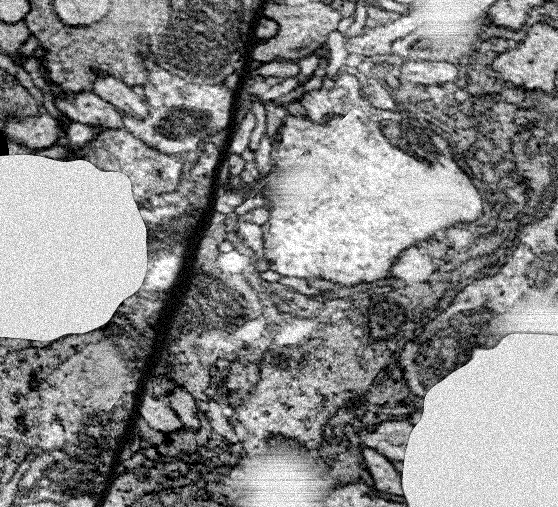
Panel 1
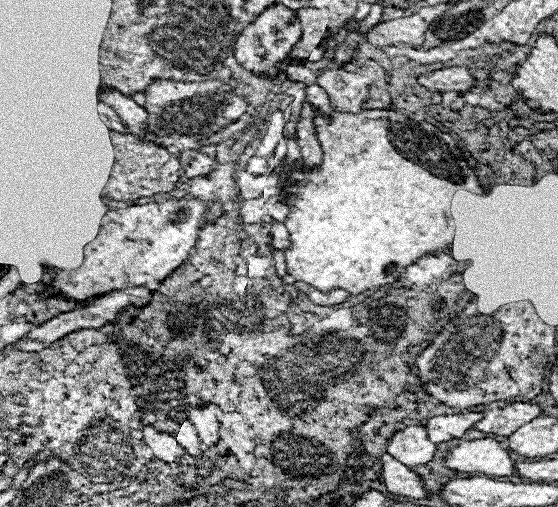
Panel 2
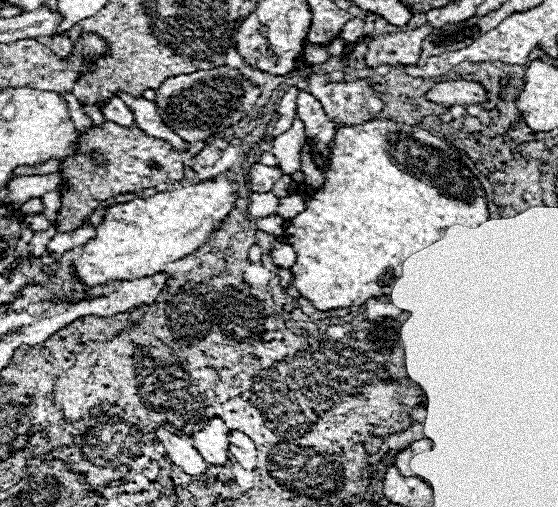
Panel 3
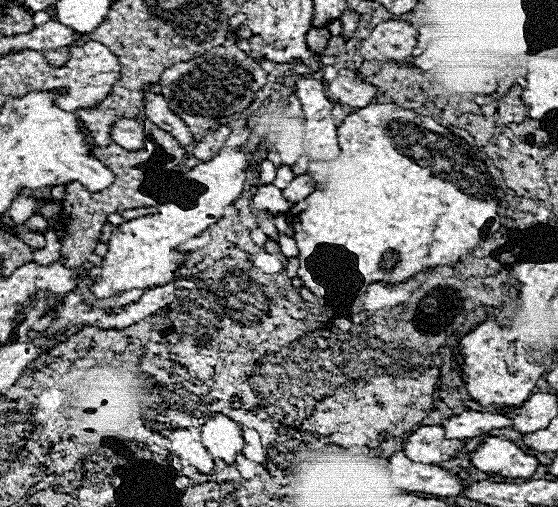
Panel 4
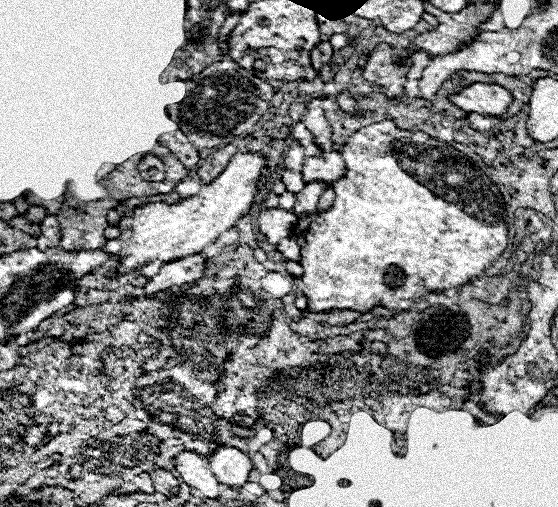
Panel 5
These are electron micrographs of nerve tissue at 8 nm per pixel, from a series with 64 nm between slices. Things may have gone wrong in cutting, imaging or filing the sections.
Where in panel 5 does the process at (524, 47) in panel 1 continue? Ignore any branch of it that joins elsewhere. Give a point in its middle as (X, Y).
(556, 107)

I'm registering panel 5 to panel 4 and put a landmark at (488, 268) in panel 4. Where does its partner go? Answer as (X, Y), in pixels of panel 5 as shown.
(489, 284)

